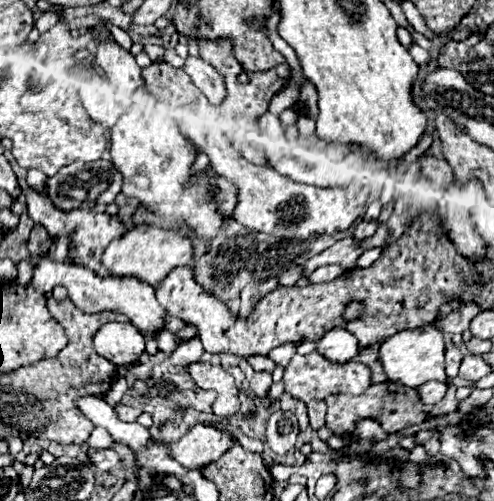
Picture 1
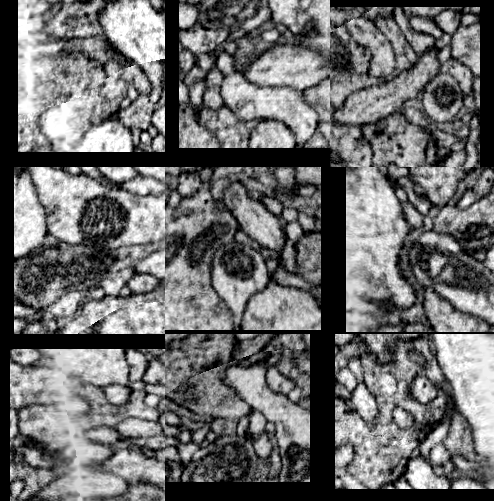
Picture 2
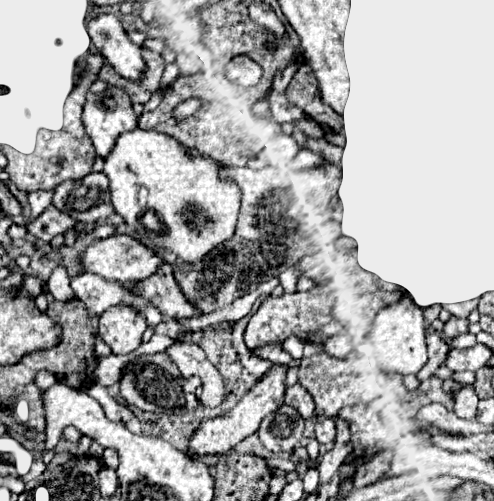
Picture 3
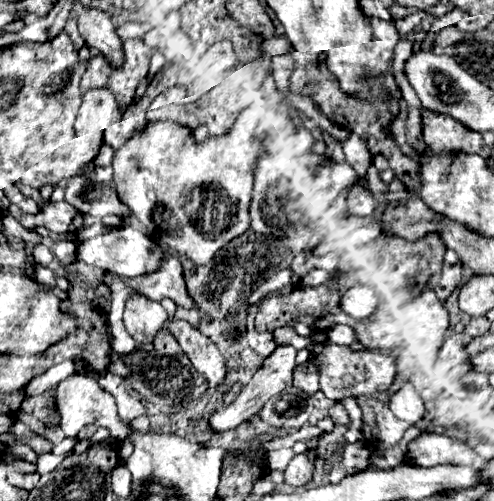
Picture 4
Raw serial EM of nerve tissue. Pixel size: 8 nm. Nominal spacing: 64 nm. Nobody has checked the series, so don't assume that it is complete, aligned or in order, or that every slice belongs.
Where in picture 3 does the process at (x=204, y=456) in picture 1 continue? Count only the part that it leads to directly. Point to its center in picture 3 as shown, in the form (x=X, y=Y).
(x=219, y=436)

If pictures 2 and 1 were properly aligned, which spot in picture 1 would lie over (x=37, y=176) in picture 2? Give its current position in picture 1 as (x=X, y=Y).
(x=225, y=161)

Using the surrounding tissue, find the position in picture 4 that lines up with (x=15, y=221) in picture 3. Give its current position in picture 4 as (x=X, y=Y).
(x=26, y=217)

